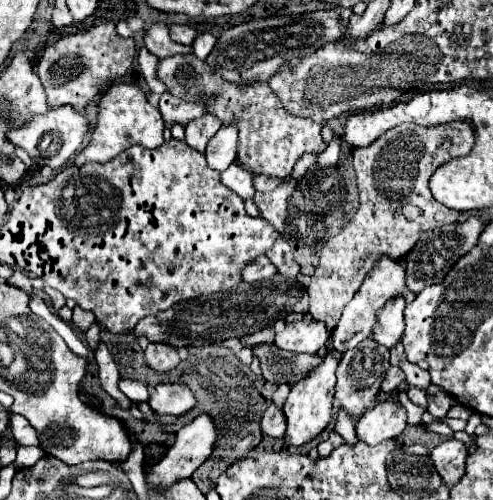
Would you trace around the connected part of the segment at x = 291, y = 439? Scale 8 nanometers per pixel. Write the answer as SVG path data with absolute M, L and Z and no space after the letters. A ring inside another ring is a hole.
M327 351L327 355L323 357L323 363L317 365L303 381L299 381L291 387L291 393L283 405L283 415L287 421L287 431L285 431L287 447L301 447L301 445L313 441L333 421L333 415L335 415L333 393L335 393L335 369L337 369L337 365L339 365L339 361L333 357L333 351Z

